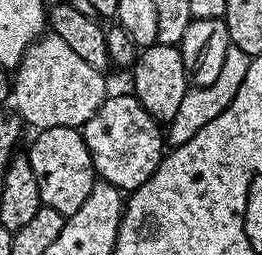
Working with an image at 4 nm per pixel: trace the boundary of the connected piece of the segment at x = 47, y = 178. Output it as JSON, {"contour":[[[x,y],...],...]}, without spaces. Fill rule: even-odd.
{"contour":[[[45,128],[31,144],[26,153],[33,166],[33,174],[37,174],[37,186],[41,190],[41,198],[46,207],[57,210],[64,218],[81,210],[81,202],[89,198],[93,186],[97,183],[95,167],[91,161],[89,150],[83,141],[83,133],[78,128]]]}

